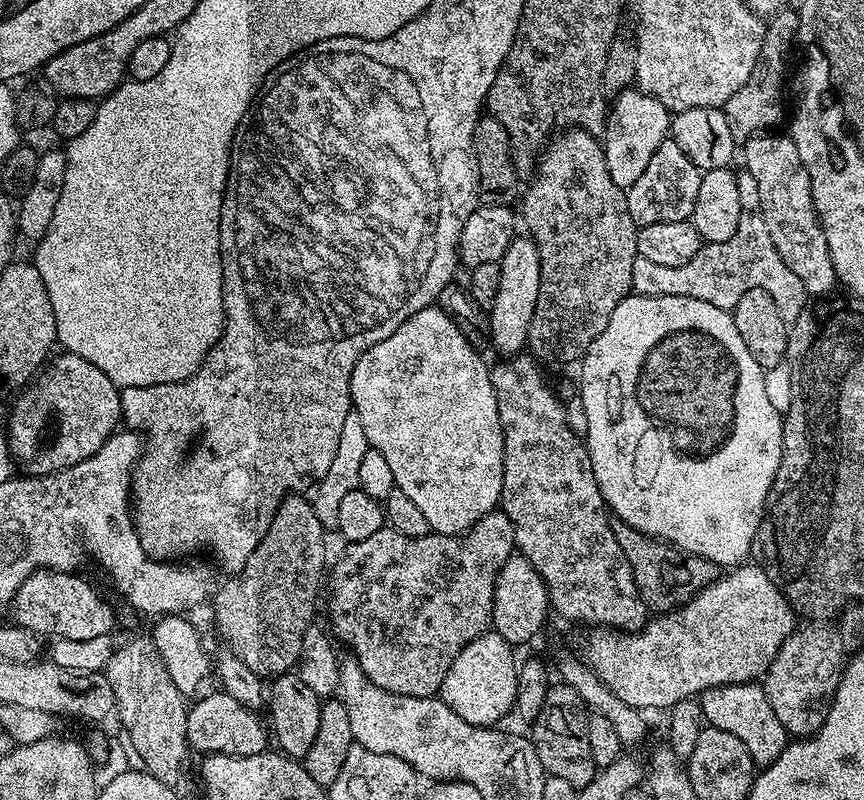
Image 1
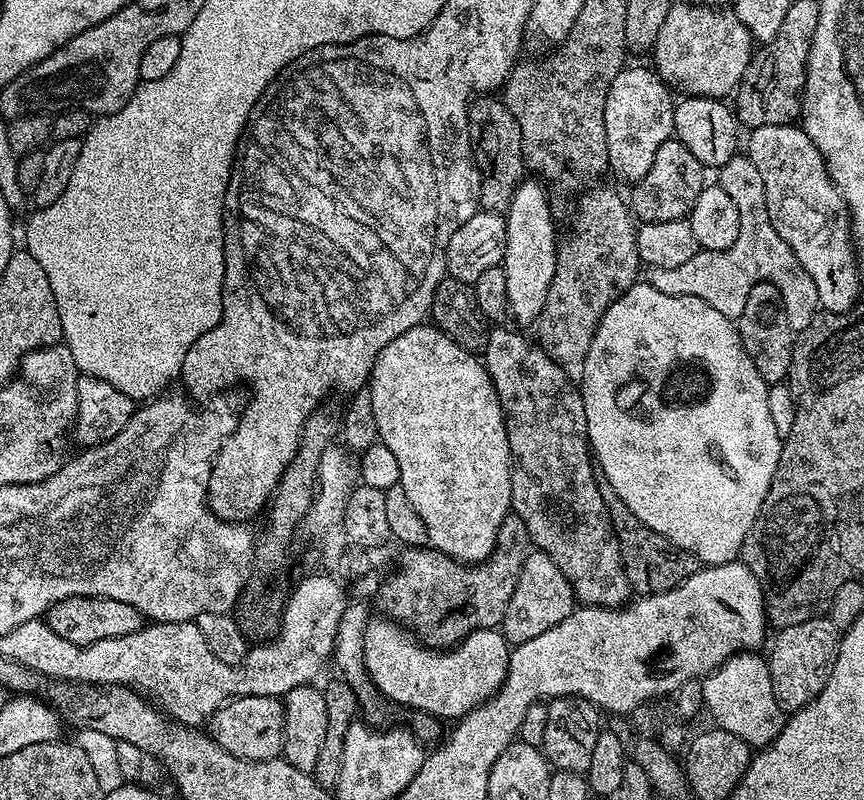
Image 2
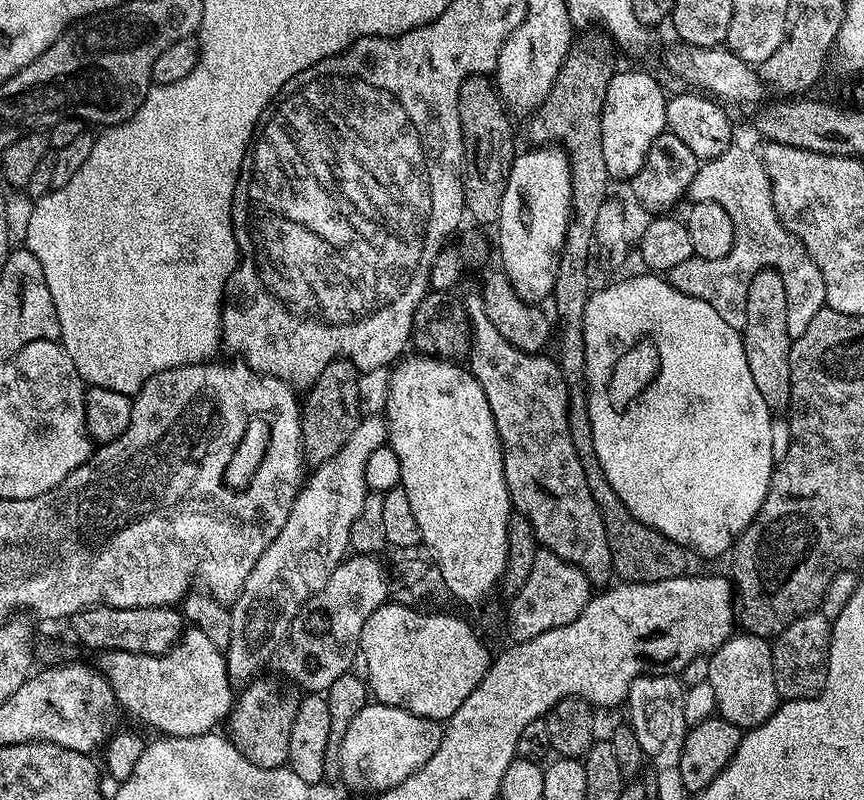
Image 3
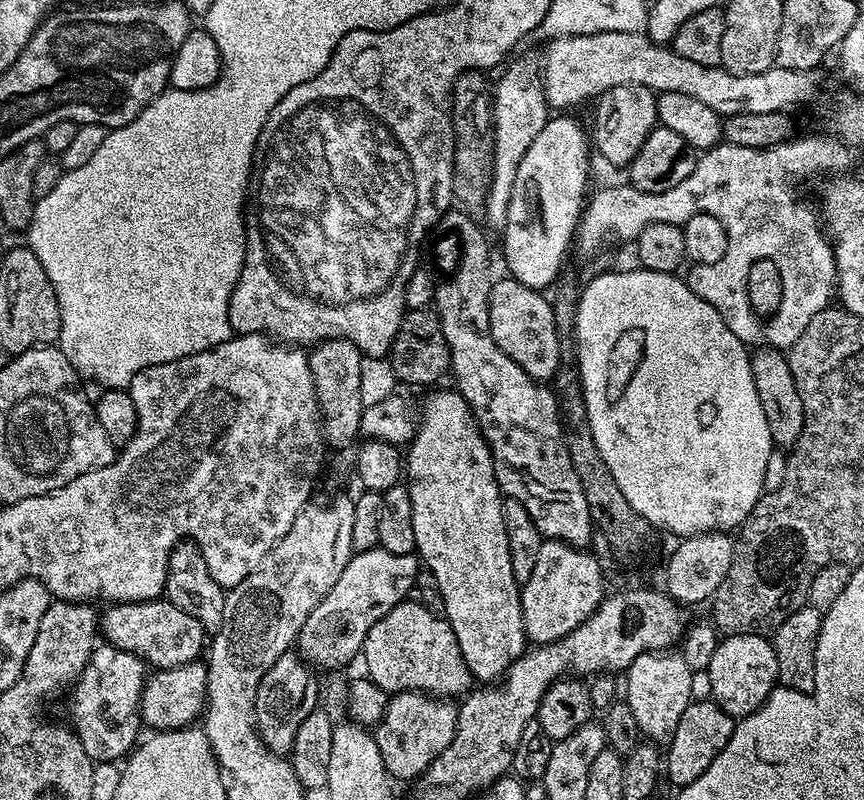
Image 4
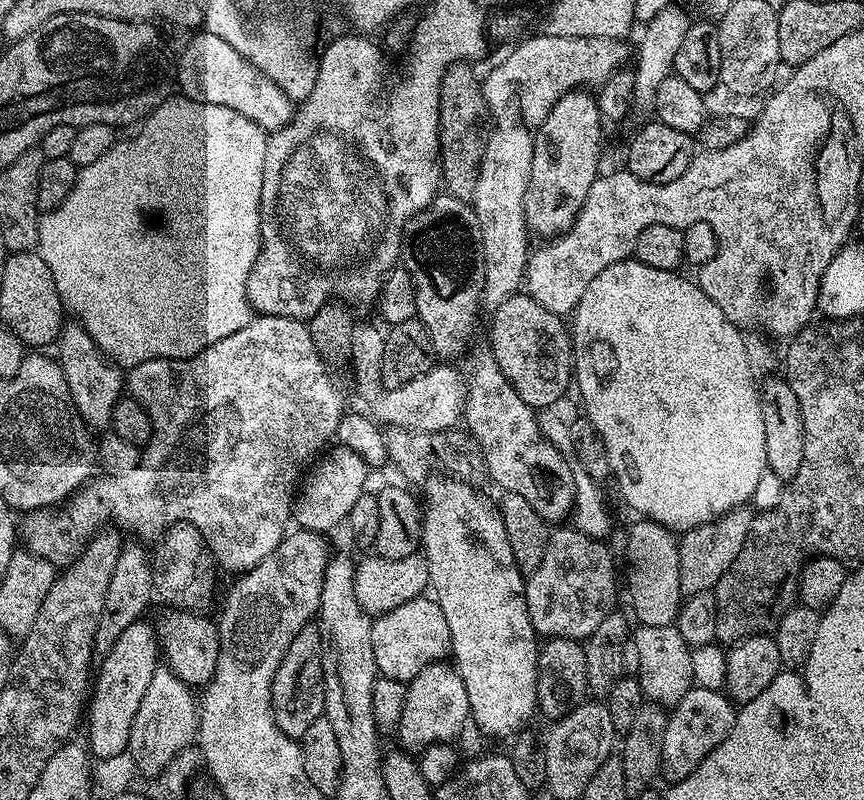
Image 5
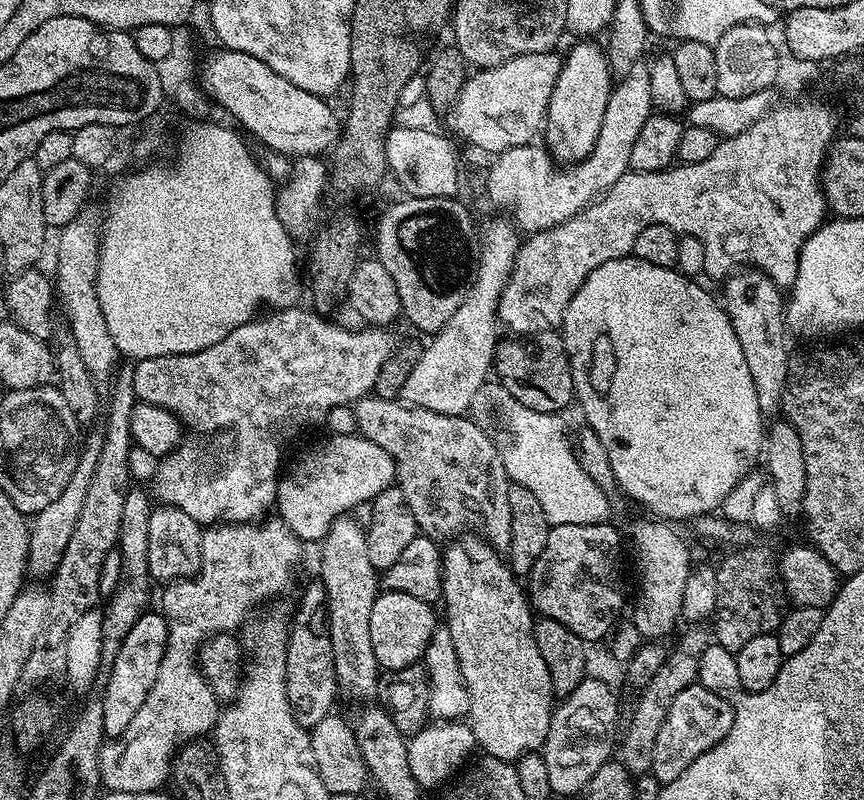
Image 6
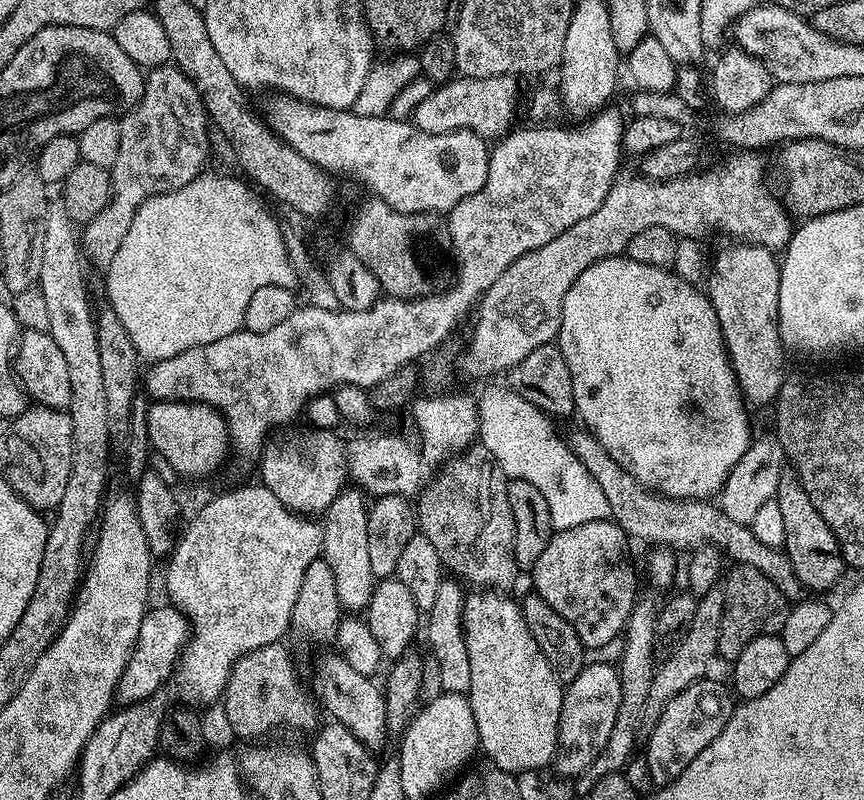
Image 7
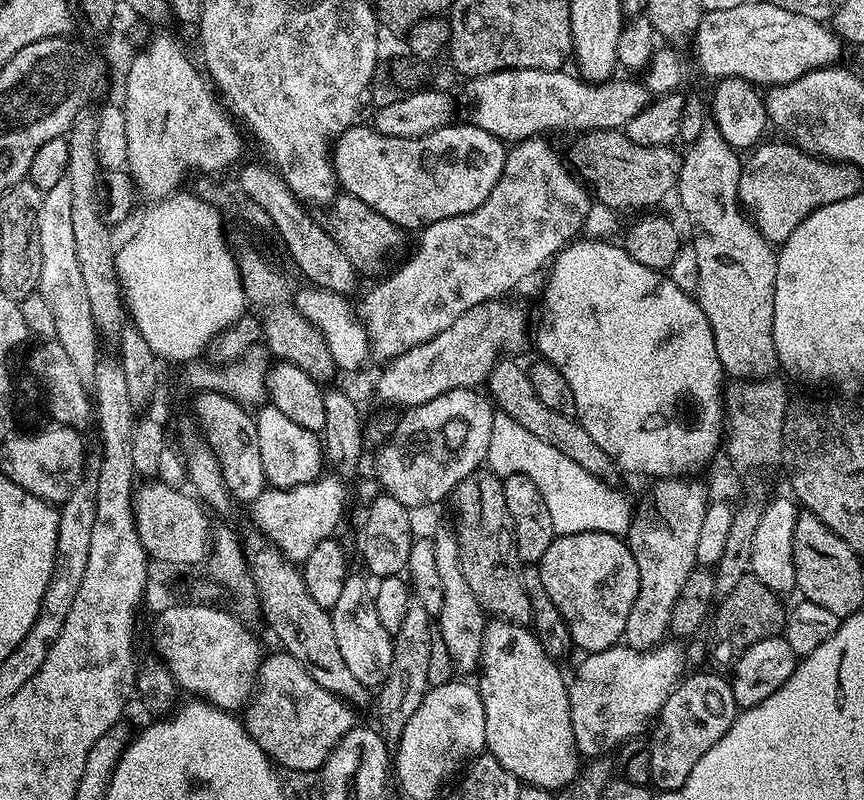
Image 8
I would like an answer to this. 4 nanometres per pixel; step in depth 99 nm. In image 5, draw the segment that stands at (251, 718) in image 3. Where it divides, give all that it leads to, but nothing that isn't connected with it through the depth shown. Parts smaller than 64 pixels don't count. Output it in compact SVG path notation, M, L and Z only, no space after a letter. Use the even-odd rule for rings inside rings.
M315 627L303 628L290 642L290 650L282 658L272 683L272 717L290 739L299 741L306 734L310 722L324 714L324 671L322 670L322 636Z

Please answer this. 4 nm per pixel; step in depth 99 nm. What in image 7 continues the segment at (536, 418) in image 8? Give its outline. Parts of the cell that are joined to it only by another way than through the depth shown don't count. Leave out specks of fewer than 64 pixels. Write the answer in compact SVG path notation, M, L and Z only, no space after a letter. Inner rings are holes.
M577 426L569 436L566 436L568 449L586 466L590 478L598 482L602 494L606 494L606 502L610 502L610 517L616 525L633 541L641 540L649 546L667 546L673 550L691 550L701 544L713 544L729 561L745 564L770 578L774 586L789 602L796 602L805 595L806 589L798 580L790 558L779 548L771 548L758 538L754 538L751 527L728 518L723 510L708 500L671 500L651 488L642 486L634 474L630 474L610 454L606 454L606 446L594 438L594 434L583 426Z

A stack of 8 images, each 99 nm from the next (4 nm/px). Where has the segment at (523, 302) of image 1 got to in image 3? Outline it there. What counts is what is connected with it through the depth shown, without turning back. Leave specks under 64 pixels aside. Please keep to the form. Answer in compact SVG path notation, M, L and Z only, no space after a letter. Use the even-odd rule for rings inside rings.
M532 146L529 152L521 151L512 161L510 178L506 182L506 194L502 194L500 231L500 260L502 271L508 277L514 294L531 304L547 301L554 290L558 274L558 262L564 249L568 215L572 213L572 175L568 156L559 146Z

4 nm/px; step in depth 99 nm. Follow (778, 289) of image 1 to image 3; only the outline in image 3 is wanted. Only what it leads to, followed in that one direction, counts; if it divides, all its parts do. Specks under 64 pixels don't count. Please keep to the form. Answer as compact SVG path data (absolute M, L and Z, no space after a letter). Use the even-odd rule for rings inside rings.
M733 146L713 160L705 160L694 174L694 182L688 187L687 199L692 202L709 200L718 202L726 214L734 217L736 222L736 245L726 254L726 258L702 260L693 258L674 266L666 273L668 283L673 284L682 294L710 302L718 310L726 323L737 330L746 326L746 294L754 274L764 268L772 268L782 274L786 286L786 326L793 338L800 336L810 326L810 318L818 310L826 307L826 286L822 282L822 270L810 258L802 242L778 218L772 201L770 178L764 169L764 162L755 151Z

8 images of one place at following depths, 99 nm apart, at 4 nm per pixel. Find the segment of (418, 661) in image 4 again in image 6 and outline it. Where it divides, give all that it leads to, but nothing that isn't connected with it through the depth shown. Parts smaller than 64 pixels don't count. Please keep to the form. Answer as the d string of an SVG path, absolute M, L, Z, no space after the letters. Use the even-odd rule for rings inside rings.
M381 591L374 602L374 610L370 610L370 646L374 646L374 658L384 670L399 670L417 663L423 657L430 638L438 627L437 609L431 604L422 602L422 598L414 598L409 592Z

